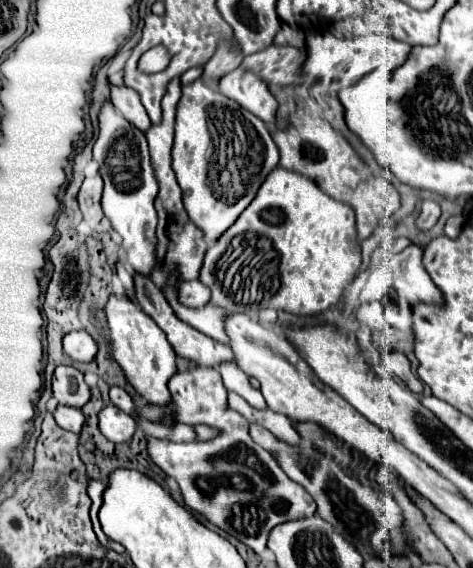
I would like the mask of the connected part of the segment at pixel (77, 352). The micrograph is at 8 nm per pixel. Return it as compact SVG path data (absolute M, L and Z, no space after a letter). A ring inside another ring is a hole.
M73 331L65 335L63 339L63 349L67 355L71 355L77 361L91 363L97 355L97 343L87 331Z

